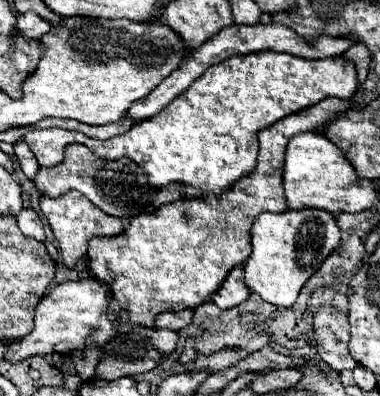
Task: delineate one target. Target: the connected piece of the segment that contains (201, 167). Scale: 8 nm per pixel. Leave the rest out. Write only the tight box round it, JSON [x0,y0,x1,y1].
[22,50,358,194]

